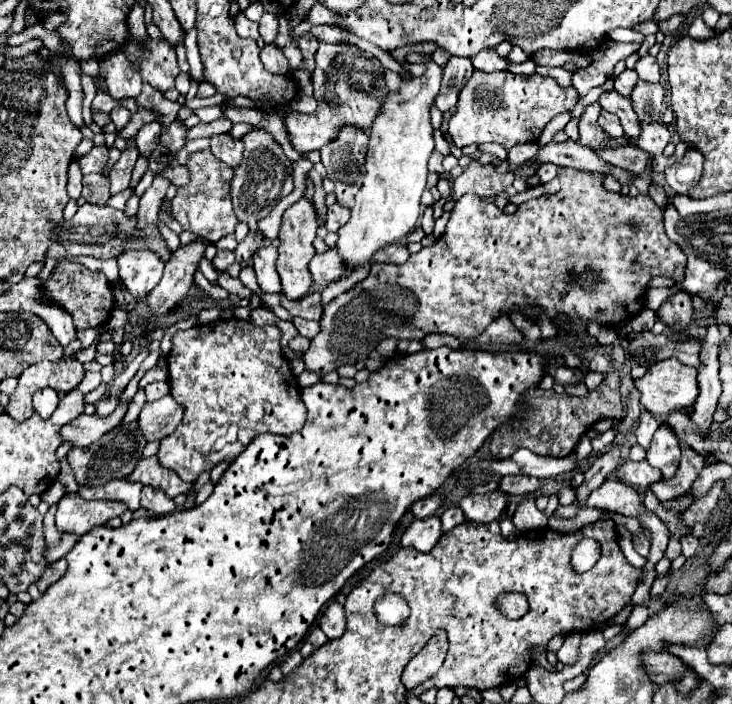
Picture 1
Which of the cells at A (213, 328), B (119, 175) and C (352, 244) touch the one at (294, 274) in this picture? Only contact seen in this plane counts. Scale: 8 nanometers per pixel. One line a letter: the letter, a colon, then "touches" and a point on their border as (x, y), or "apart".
A: apart
B: apart
C: apart

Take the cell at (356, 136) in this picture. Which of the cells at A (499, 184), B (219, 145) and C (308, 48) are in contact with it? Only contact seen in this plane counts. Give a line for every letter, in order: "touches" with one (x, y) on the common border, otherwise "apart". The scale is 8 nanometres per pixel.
A: apart
B: apart
C: apart

